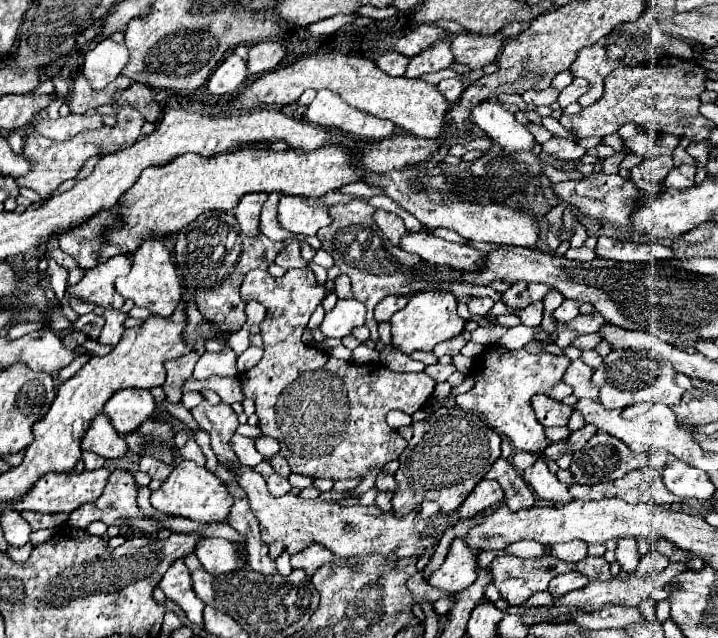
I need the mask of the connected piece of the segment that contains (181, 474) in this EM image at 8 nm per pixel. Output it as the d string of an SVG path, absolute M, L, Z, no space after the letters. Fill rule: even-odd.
M185 459L171 471L171 475L161 483L161 487L151 493L151 505L163 513L181 515L199 523L211 523L227 519L233 507L233 497L219 477L209 473L205 467L199 467L193 461Z

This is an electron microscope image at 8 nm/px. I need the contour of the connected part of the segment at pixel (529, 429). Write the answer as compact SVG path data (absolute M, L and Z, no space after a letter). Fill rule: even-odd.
M503 345L487 347L475 363L475 385L465 395L457 397L457 405L461 409L479 413L487 425L491 425L501 435L509 437L509 441L517 447L517 451L529 451L541 455L549 447L549 439L545 435L545 427L535 421L535 413L531 409L531 397L537 393L545 393L551 399L563 399L571 393L571 387L563 383L563 373L567 371L571 359L565 355L551 355L547 351L529 353L525 347L511 351Z

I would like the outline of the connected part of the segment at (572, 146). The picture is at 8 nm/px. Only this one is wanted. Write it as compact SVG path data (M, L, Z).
M551 137L541 147L543 147L543 151L551 153L557 159L575 159L575 161L579 161L587 153L585 147L581 147L575 139L569 139L569 137Z

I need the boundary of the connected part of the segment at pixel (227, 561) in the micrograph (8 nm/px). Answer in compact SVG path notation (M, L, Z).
M201 537L195 547L195 555L209 573L229 573L243 567L239 561L239 549L227 539L209 539Z

